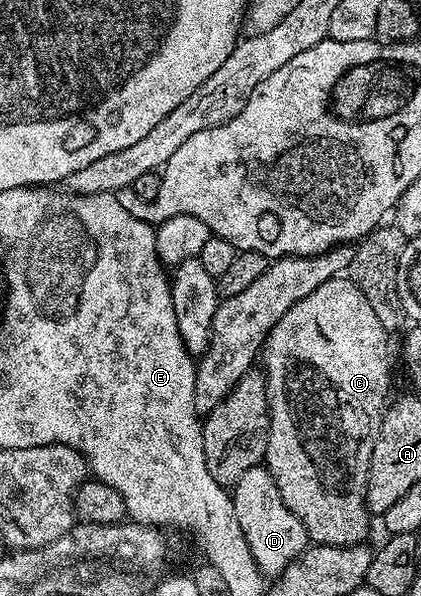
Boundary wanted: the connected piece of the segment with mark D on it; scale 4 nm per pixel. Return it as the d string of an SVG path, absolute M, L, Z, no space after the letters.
M264 466L248 470L244 478L232 485L236 522L240 522L240 530L244 530L244 538L250 547L250 553L263 577L277 578L291 562L298 559L308 547L308 537L300 518L284 506L284 498L280 498L280 490L276 486L274 476Z

